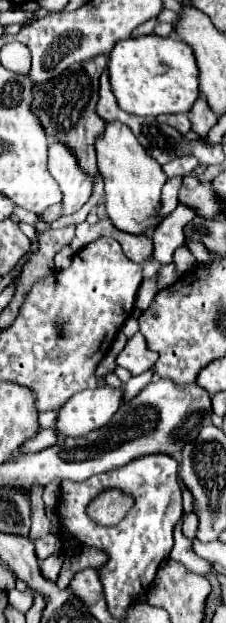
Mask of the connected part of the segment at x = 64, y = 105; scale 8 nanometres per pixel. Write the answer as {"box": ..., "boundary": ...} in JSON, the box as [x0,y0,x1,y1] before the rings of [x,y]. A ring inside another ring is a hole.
{"box":[32,55,106,227],"boundary":[[[98,55],[90,61],[72,65],[70,69],[62,71],[56,79],[50,79],[44,85],[34,85],[32,89],[32,111],[38,115],[46,135],[58,135],[58,141],[64,143],[66,147],[72,147],[72,153],[76,153],[76,159],[80,159],[80,167],[84,167],[84,173],[92,179],[92,197],[86,201],[86,205],[70,215],[70,217],[60,217],[58,221],[52,223],[52,227],[66,227],[72,223],[82,223],[86,215],[96,207],[98,199],[104,195],[104,183],[102,177],[96,177],[96,153],[94,153],[94,139],[104,131],[104,121],[100,115],[96,115],[96,103],[98,103],[98,77],[106,69],[106,55]]]}

